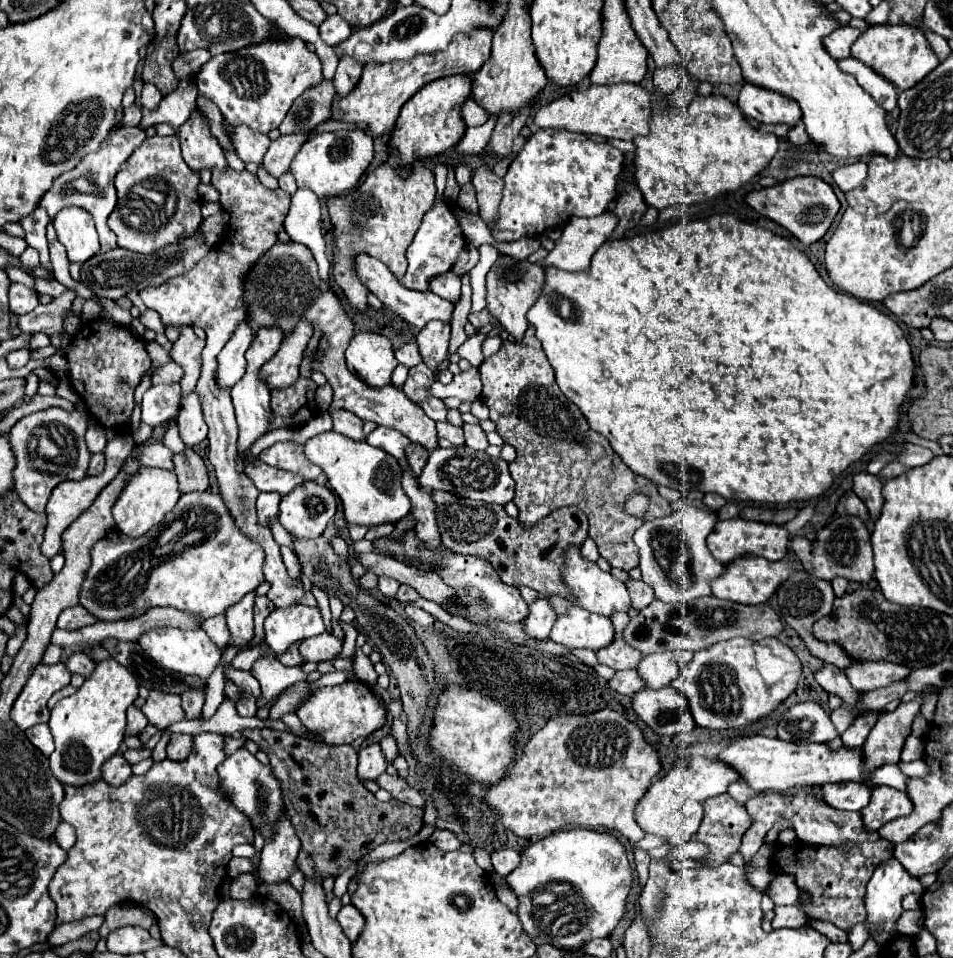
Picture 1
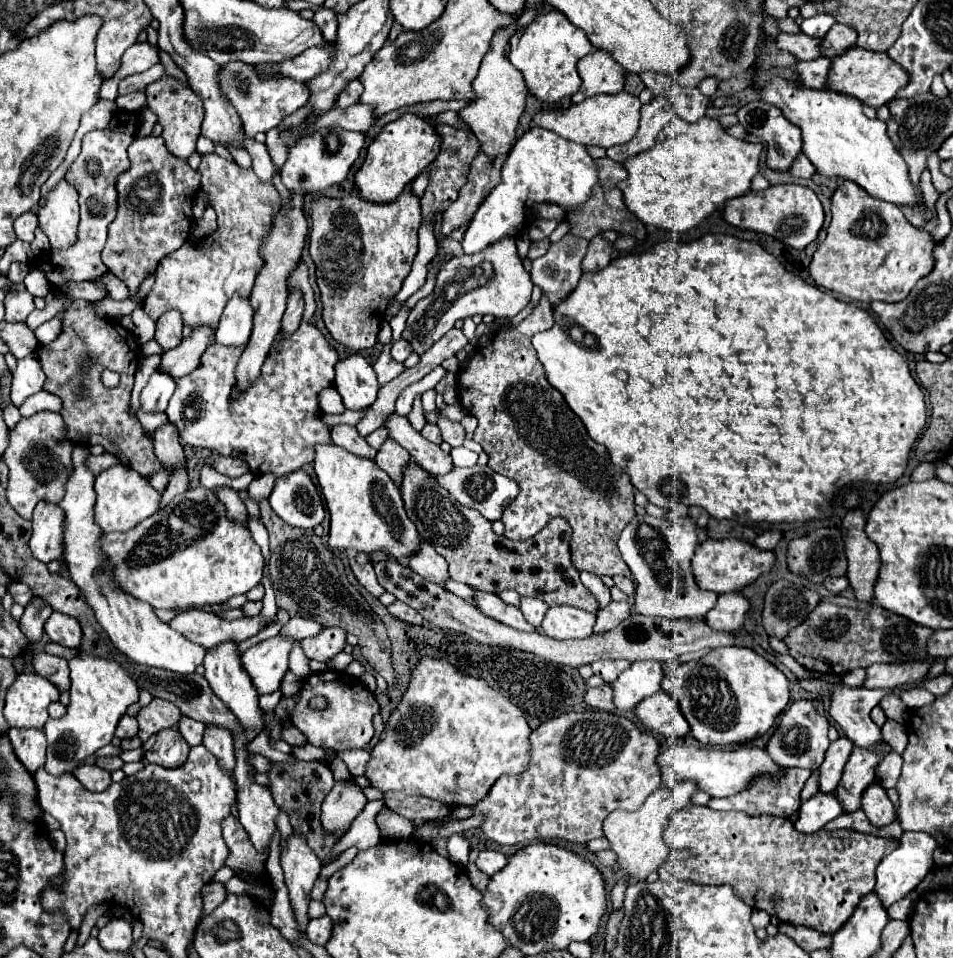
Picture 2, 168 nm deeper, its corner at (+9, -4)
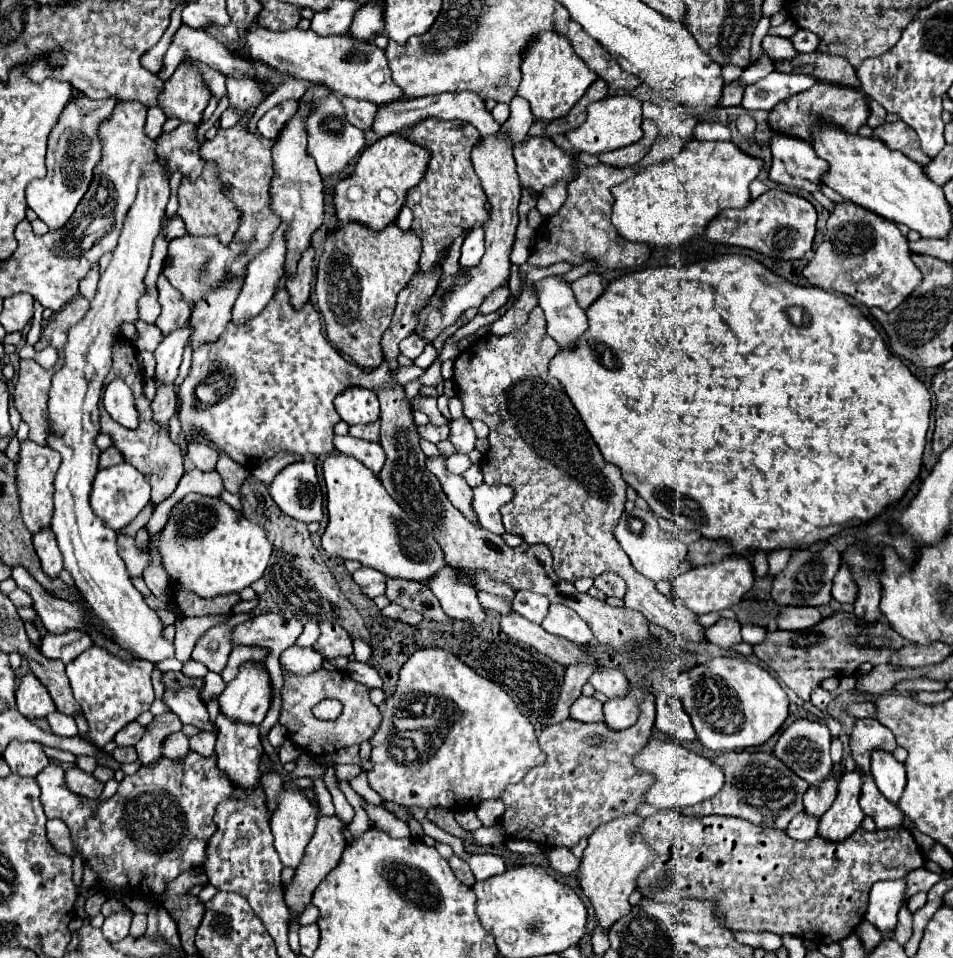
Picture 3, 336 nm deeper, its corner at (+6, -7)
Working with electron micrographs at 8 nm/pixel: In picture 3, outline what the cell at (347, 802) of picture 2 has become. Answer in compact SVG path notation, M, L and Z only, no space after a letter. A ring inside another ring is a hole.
M335 814L333 816L321 816L317 820L317 828L315 828L315 834L313 834L313 838L311 838L311 842L307 846L305 860L301 862L301 868L297 868L295 878L293 878L293 884L285 888L285 904L289 906L291 916L301 914L305 910L305 906L311 902L311 896L313 896L315 888L319 886L319 882L339 864L341 854L343 854L345 844L347 844L345 830L347 830L345 822L341 818L337 818Z

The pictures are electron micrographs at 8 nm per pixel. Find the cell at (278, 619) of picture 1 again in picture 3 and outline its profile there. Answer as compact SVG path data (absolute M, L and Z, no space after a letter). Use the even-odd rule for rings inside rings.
M247 660L239 666L235 680L219 696L221 712L233 720L259 726L271 706L271 676L261 664Z

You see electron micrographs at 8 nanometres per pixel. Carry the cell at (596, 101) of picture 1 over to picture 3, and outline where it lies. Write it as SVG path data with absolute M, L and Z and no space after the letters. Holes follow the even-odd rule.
M627 94L625 96L609 96L599 102L589 104L587 120L579 128L565 132L565 138L571 142L571 146L575 148L577 154L579 152L601 154L601 152L617 150L617 148L637 142L643 136L641 122L643 122L643 114L641 114L641 102L637 98L627 96Z

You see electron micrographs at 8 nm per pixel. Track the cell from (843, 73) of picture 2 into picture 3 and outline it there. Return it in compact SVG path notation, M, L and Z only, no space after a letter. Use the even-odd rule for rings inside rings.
M819 80L813 88L785 100L785 104L777 104L777 108L769 116L769 124L773 130L809 140L809 128L805 128L805 120L809 120L809 116L825 116L827 120L841 124L841 128L849 128L851 132L857 132L859 126L863 126L869 118L869 96L855 86Z

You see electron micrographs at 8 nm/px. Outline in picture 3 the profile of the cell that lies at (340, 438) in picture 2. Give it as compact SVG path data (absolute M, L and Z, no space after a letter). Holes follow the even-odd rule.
M347 434L347 436L335 436L333 444L341 454L357 458L359 462L363 462L367 468L371 468L377 474L381 472L385 462L385 452L379 442L365 442L361 438L353 438Z

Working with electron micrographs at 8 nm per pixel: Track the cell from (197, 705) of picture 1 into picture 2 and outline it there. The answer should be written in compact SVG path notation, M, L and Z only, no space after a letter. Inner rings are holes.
M182 717L180 721L180 733L182 737L186 739L186 743L190 747L198 745L202 741L202 733L204 733L204 725L202 723L196 723L194 719L188 719L188 717Z

